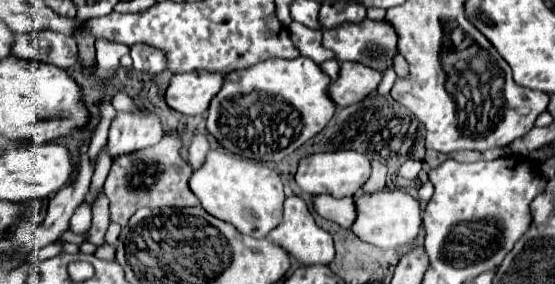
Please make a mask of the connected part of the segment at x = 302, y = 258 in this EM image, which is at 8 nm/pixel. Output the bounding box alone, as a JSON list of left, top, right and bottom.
[271,196,333,266]

